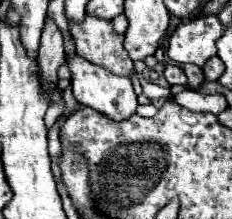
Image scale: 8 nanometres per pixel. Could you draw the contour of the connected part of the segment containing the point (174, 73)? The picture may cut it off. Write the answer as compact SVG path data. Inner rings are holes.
M166 65L164 77L166 77L166 81L170 85L176 85L176 83L178 85L186 85L186 75L184 75L184 71L178 65Z

